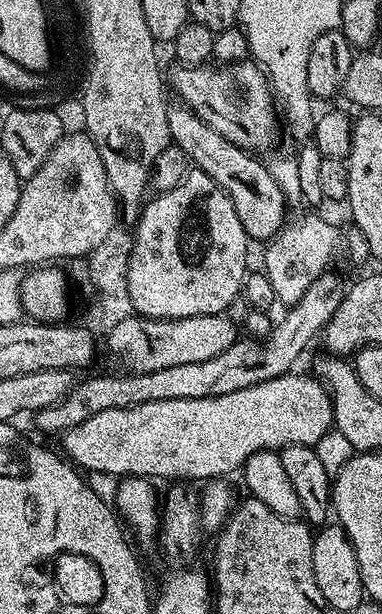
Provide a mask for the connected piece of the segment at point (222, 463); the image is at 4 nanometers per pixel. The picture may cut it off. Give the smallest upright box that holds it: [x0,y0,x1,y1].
[61,371,335,479]

